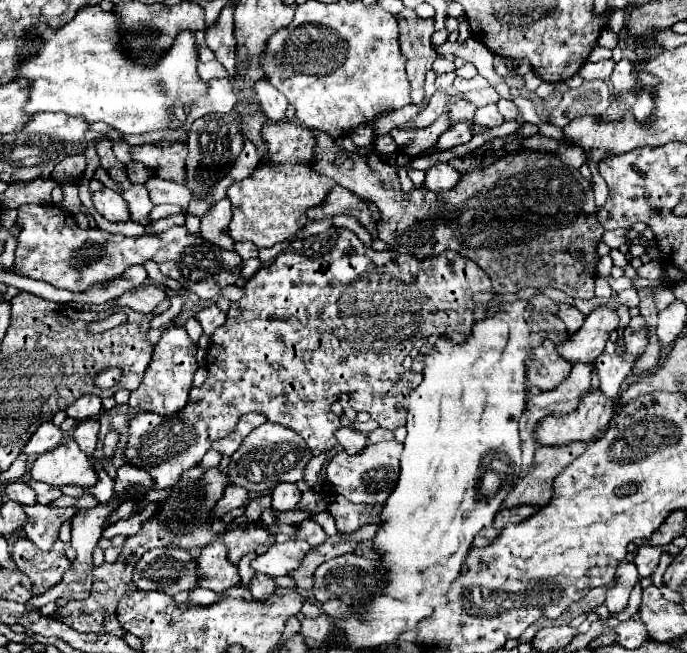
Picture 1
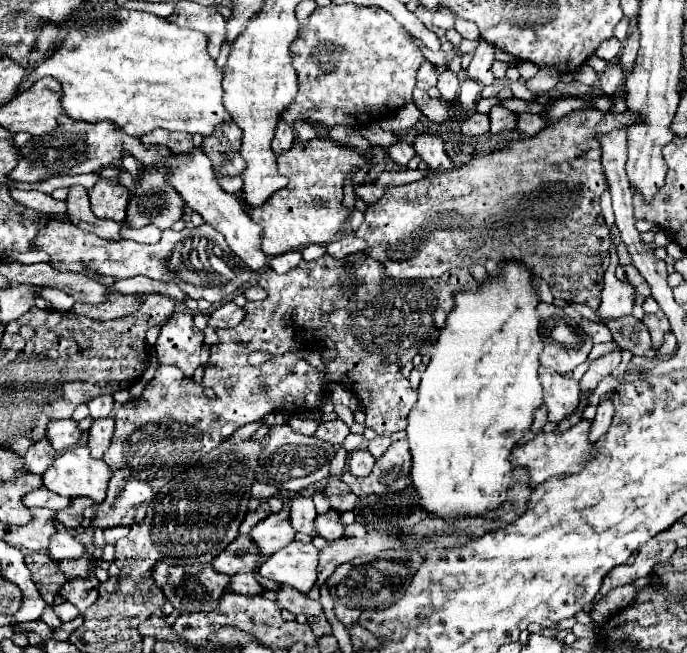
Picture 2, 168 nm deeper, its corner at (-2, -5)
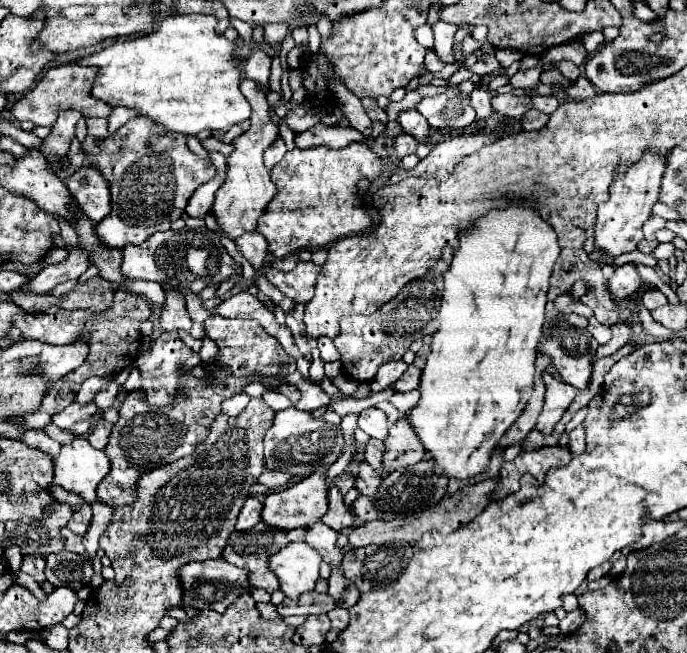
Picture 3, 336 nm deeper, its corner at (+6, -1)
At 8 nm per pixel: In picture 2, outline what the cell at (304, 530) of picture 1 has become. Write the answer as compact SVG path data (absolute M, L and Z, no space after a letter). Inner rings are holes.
M330 508L326 514L320 514L316 518L316 528L318 528L318 534L322 538L330 540L330 542L336 540L336 538L340 538L344 534L344 526L340 522L340 512L334 510L334 508Z

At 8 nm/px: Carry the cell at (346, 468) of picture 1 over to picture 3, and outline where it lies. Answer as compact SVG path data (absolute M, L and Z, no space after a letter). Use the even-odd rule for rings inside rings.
M404 416L388 430L388 438L384 440L384 444L386 444L386 450L382 456L382 466L388 472L410 468L422 462L426 456L424 446L420 444L418 436L414 434L412 426Z

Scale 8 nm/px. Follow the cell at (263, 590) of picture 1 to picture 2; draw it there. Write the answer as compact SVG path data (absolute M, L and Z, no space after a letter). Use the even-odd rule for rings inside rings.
M284 586L280 592L278 592L278 606L280 608L286 608L288 612L292 612L294 616L298 614L306 614L306 616L318 616L322 614L322 606L318 600L310 600L306 594L298 592L296 588L288 588Z

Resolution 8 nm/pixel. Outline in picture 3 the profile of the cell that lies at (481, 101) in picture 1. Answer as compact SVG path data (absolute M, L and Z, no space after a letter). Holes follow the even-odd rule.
M538 96L538 98L532 98L532 106L544 114L552 114L556 108L558 108L558 100L554 96Z

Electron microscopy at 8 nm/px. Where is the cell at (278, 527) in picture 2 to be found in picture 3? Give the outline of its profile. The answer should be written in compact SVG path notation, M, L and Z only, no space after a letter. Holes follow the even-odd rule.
M316 470L316 474L310 474L308 478L300 480L298 484L292 484L284 490L278 490L278 492L270 492L264 500L262 522L272 528L278 528L282 532L290 532L294 528L306 526L306 524L322 518L326 512L326 506L328 506L324 478L326 478L326 470Z

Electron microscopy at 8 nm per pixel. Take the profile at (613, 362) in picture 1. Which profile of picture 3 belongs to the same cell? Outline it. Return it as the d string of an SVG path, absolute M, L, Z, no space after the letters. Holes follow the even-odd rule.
M580 424L580 426L576 426L572 432L570 432L570 450L572 450L572 454L574 456L578 456L578 454L582 454L584 452L584 448L586 448L586 434L584 434L584 424Z

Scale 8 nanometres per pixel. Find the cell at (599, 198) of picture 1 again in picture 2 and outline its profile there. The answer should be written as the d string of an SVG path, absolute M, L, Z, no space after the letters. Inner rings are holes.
M616 226L610 229L610 265L604 274L604 290L601 294L601 303L598 312L604 318L618 318L632 314L636 288L628 280L618 280L615 269L619 264L617 246L622 242L620 232Z

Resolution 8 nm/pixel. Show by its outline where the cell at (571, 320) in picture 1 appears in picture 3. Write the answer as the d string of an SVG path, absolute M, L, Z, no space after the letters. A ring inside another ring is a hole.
M588 318L588 332L598 340L598 344L606 344L612 338L610 328L600 324L596 318Z

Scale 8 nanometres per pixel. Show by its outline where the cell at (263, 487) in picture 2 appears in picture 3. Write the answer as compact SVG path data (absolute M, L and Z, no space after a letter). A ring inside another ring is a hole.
M264 472L262 476L259 477L258 482L260 484L264 484L264 486L268 486L270 490L278 490L278 488L282 488L284 484L288 484L290 482L290 474L280 474L280 472Z

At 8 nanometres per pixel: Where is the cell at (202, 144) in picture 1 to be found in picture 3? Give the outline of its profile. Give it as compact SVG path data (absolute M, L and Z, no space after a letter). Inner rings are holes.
M240 122L240 124L232 126L226 134L216 134L216 132L214 132L214 138L218 138L220 142L232 142L236 136L240 136L240 134L246 132L246 130L248 130L248 122Z

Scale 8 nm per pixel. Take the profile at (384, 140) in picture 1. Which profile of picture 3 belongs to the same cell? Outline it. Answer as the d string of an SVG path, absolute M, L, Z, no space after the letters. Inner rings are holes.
M398 134L394 140L394 152L398 158L404 158L406 154L414 154L416 146L418 146L418 142L408 134Z

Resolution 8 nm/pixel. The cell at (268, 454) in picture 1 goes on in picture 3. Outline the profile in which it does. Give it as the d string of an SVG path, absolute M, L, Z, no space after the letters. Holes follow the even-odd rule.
M286 408L276 412L274 424L264 438L264 462L268 470L290 472L292 476L306 478L320 468L330 468L344 446L340 426L324 422L322 418L312 418L310 412L296 408Z

